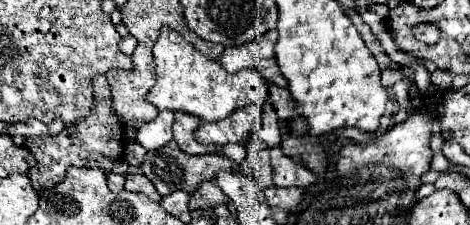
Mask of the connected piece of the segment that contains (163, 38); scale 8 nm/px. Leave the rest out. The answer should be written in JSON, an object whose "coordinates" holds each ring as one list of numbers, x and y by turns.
{"coordinates":[[162,28,154,44,154,68,156,84,146,94,146,102,154,104,158,110,184,112,202,118,204,122,218,122,228,118,234,110,264,104,268,100,268,84,256,70,242,70,228,74,216,60,210,60,196,52,196,48,174,32,172,28]]}

